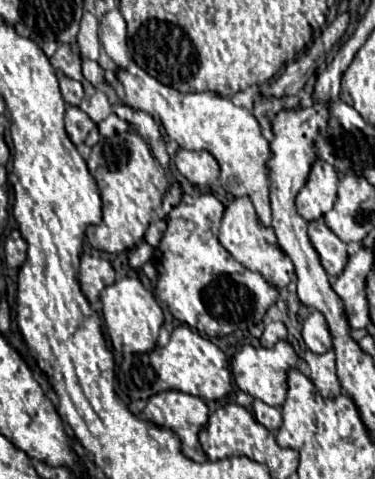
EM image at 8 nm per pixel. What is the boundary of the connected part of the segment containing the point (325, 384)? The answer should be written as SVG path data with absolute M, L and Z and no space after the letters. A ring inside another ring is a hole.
M307 349L303 359L309 365L309 377L313 385L319 389L319 393L323 393L323 397L337 397L341 393L341 383L335 375L335 351L329 349L327 353L317 355Z

